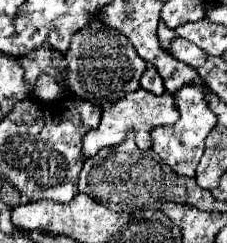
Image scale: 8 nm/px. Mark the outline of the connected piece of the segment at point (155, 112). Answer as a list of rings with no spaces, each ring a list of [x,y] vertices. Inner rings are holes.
[[[137,89],[135,93],[127,95],[127,99],[119,99],[119,103],[113,103],[109,109],[103,111],[99,127],[91,129],[83,137],[83,155],[85,157],[93,157],[103,147],[115,147],[115,145],[123,143],[127,139],[129,131],[135,131],[135,143],[137,143],[139,149],[149,149],[151,147],[149,131],[155,125],[175,123],[177,119],[179,119],[179,113],[177,113],[177,109],[173,105],[173,95],[171,93],[153,95],[153,93],[147,93],[145,89]]]

